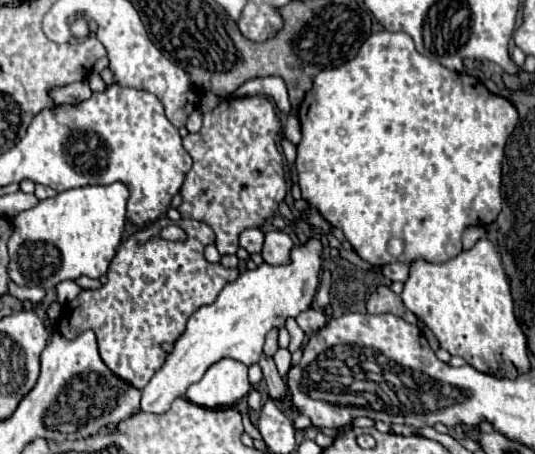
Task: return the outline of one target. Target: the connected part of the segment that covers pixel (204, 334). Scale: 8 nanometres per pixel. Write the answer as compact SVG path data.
M312 235L304 243L292 247L290 263L262 263L254 271L244 271L236 281L222 289L212 305L200 307L188 319L186 331L176 339L174 351L168 355L162 369L142 389L144 397L140 409L146 413L166 413L176 397L184 397L186 389L200 381L212 363L224 357L232 357L244 365L258 363L266 333L270 329L282 329L288 317L298 317L312 305L324 269L322 249L322 241Z

